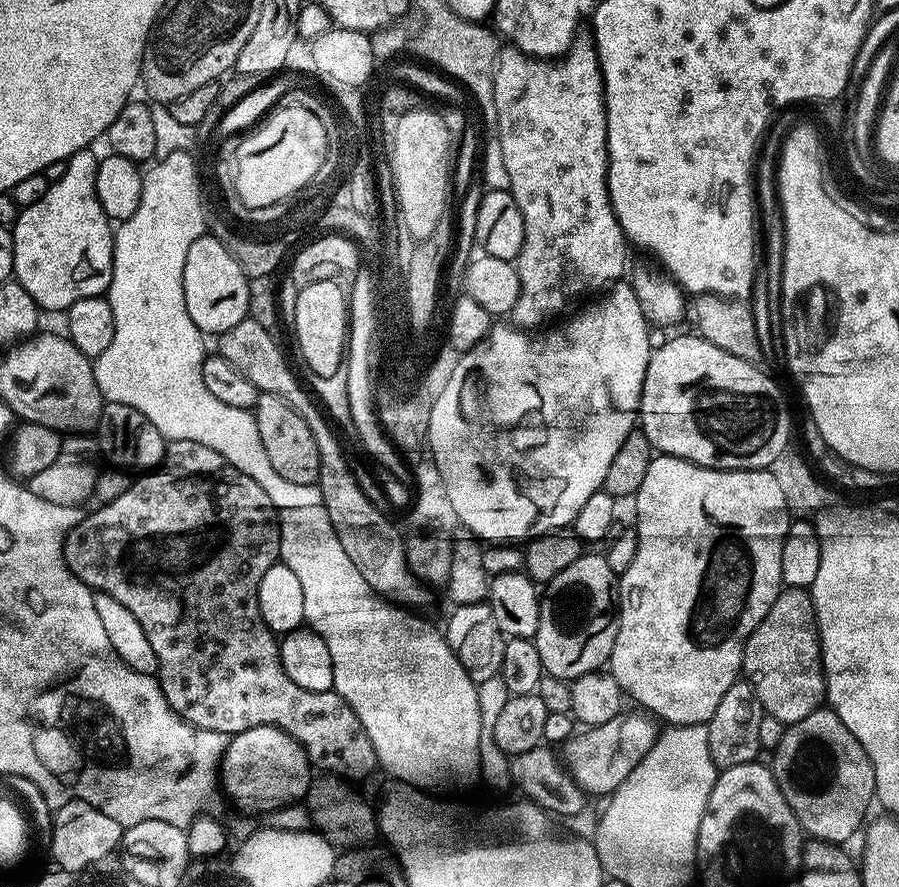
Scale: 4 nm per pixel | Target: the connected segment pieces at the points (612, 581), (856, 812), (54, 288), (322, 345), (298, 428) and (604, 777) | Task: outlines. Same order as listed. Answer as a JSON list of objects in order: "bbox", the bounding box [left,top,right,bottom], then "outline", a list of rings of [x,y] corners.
[{"bbox":[534,554,620,682],"outline":[[[582,554],[578,562],[570,562],[558,578],[554,578],[543,589],[540,597],[540,617],[538,630],[534,637],[541,658],[543,671],[550,677],[557,676],[560,680],[571,682],[582,674],[599,672],[611,661],[614,650],[614,638],[620,625],[620,585],[618,573],[610,570],[607,555],[588,556]]]},{"bbox":[771,707,876,846],"outline":[[[831,707],[816,708],[802,722],[785,727],[771,770],[801,829],[813,841],[840,846],[861,831],[868,803],[873,803],[876,794],[874,770],[858,738],[846,730],[842,718]]]},{"bbox":[10,150,114,313],"outline":[[[92,150],[76,152],[68,159],[68,169],[66,174],[59,178],[58,181],[49,183],[46,194],[42,194],[42,198],[38,202],[34,202],[34,206],[19,209],[19,216],[16,223],[10,228],[12,234],[12,271],[14,280],[20,283],[30,294],[30,297],[41,309],[49,308],[52,312],[63,313],[70,306],[74,306],[74,302],[78,302],[82,298],[94,298],[95,296],[104,296],[108,291],[110,282],[112,281],[112,242],[114,239],[114,228],[110,223],[108,215],[102,210],[102,206],[96,197],[96,175],[98,174],[98,166],[100,160],[98,156],[92,153]]]},{"bbox":[292,280,349,376],"outline":[[[313,280],[295,293],[292,324],[296,327],[296,344],[312,376],[333,376],[346,360],[349,337],[349,297],[334,280]]]},{"bbox":[254,392,320,486],"outline":[[[269,392],[260,393],[254,415],[258,422],[258,438],[262,438],[262,447],[274,470],[289,482],[298,482],[298,486],[316,484],[320,478],[320,455],[318,442],[314,442],[314,434],[310,426],[306,426],[306,418],[302,418],[286,398],[278,398],[278,394]]]},{"bbox":[562,710,658,798],"outline":[[[643,710],[628,711],[621,711],[619,716],[610,718],[610,722],[605,724],[593,724],[580,730],[584,732],[577,731],[563,745],[562,759],[578,786],[589,797],[608,798],[655,744],[658,735],[657,721]]]}]

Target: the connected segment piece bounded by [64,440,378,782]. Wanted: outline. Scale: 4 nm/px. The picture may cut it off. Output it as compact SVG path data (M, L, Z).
M171 441L167 445L162 464L163 468L165 467L164 472L152 470L147 474L137 475L132 481L130 490L126 490L126 494L114 498L114 502L109 504L93 507L93 512L89 511L84 519L78 522L78 526L70 530L64 543L64 557L68 563L68 569L87 588L110 594L112 598L122 602L122 606L126 606L126 610L130 610L134 618L138 618L138 626L146 630L146 638L150 638L150 646L154 646L156 671L162 694L166 702L170 702L170 706L185 722L192 724L195 728L209 728L225 734L245 732L258 726L281 728L283 732L290 733L304 747L308 762L313 769L341 777L348 782L366 779L372 771L377 771L378 765L374 754L374 742L370 742L370 734L366 734L362 722L358 722L358 714L350 710L350 706L335 690L311 692L302 690L298 682L290 682L290 674L282 670L282 658L277 637L268 629L266 622L262 622L262 614L258 610L258 586L262 582L262 574L266 574L266 570L270 570L270 566L274 566L280 560L278 509L270 502L266 490L262 490L262 486L254 482L254 478L230 466L230 462L222 458L222 454L210 450L210 446L202 446L202 442Z

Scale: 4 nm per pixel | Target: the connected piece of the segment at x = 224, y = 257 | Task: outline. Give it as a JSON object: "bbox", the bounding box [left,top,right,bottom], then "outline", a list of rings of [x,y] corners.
{"bbox":[182,234,248,334],"outline":[[[213,234],[197,238],[186,250],[186,266],[182,274],[182,286],[186,298],[186,310],[205,334],[219,334],[238,326],[248,316],[248,282],[242,266],[230,250]]]}

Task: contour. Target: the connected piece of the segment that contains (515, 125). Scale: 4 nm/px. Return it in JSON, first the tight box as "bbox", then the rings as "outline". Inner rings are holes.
{"bbox":[494,35,630,330],"outline":[[[577,35],[571,48],[564,53],[559,62],[537,60],[527,56],[524,52],[519,52],[516,48],[505,47],[496,62],[494,106],[496,107],[494,128],[501,140],[503,161],[510,176],[507,191],[511,192],[514,202],[518,202],[518,210],[522,210],[522,222],[524,223],[522,250],[514,261],[516,273],[520,279],[520,297],[512,308],[510,320],[515,327],[536,330],[549,322],[555,321],[557,319],[555,316],[563,308],[570,307],[575,300],[581,299],[580,301],[583,301],[585,298],[591,297],[593,294],[617,283],[623,277],[620,275],[624,272],[624,263],[627,262],[628,251],[630,251],[624,238],[624,231],[620,228],[620,223],[614,214],[612,203],[608,197],[608,139],[606,138],[606,110],[604,109],[604,80],[600,76],[600,60],[596,56],[596,46],[592,43],[591,35]]]}

